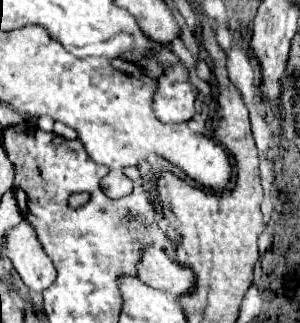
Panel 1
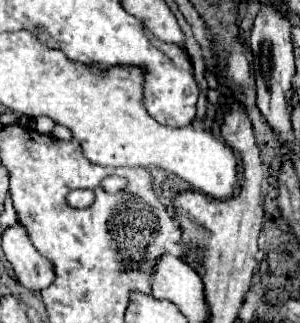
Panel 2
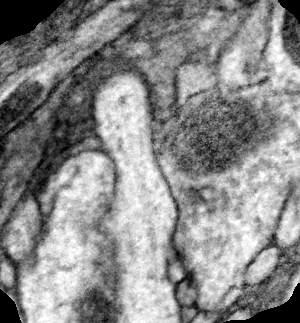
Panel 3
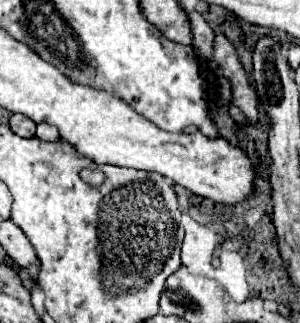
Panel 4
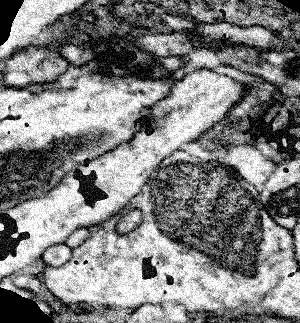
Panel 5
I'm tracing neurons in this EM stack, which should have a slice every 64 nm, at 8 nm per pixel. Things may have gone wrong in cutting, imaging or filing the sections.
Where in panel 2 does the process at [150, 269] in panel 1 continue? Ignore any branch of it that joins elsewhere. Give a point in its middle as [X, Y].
[172, 280]

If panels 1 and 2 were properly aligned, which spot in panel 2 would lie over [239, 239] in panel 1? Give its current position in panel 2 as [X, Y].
[239, 239]

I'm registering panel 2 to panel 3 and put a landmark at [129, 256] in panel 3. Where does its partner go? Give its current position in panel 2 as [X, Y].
[80, 93]

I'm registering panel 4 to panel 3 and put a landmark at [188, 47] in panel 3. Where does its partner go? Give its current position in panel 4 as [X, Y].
[227, 254]

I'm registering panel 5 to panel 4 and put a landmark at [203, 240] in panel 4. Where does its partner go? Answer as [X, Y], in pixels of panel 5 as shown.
[244, 154]

